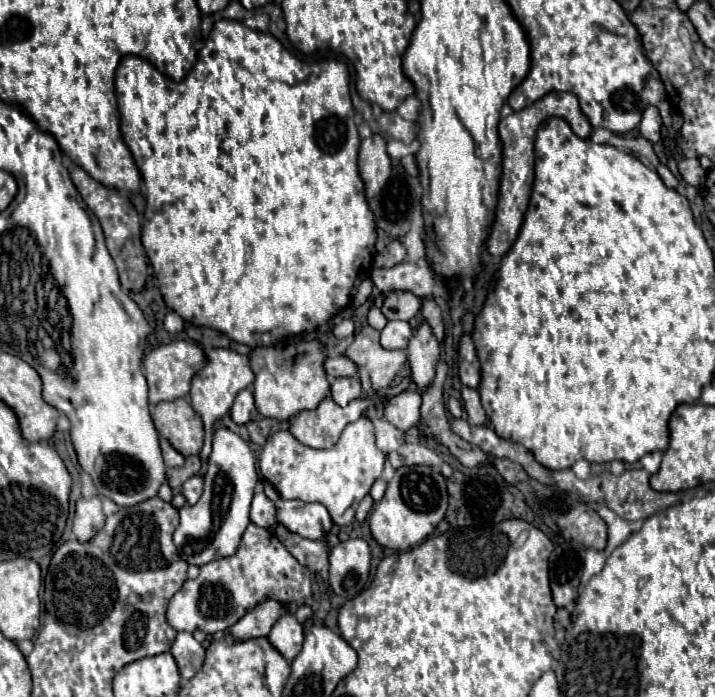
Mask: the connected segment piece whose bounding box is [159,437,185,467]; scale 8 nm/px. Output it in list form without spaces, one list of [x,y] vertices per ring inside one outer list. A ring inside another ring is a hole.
[[[161,437],[159,441],[161,441],[161,451],[163,451],[165,465],[167,465],[167,467],[179,467],[179,465],[183,465],[183,461],[185,461],[183,455],[181,455],[179,451],[175,451],[167,439]]]

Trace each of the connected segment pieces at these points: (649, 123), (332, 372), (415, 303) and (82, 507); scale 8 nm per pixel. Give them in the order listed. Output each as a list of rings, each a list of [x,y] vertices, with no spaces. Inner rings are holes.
[[[649,105],[643,111],[643,119],[641,119],[639,131],[651,143],[657,143],[661,139],[661,115],[659,115],[659,109],[655,105]]]
[[[327,357],[325,359],[325,371],[327,371],[327,377],[329,379],[335,379],[335,377],[353,377],[357,375],[355,371],[355,363],[351,363],[347,357]]]
[[[393,291],[391,295],[387,295],[381,307],[387,319],[399,319],[399,321],[413,319],[419,309],[421,309],[421,301],[415,295],[401,293],[401,291]]]
[[[101,497],[77,501],[77,511],[75,511],[75,519],[73,519],[73,533],[81,543],[93,539],[95,533],[103,527],[103,523],[105,523],[105,515],[101,509]]]

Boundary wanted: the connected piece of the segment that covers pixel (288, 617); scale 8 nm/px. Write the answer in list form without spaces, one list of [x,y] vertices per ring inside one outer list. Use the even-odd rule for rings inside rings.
[[[285,613],[279,617],[279,621],[273,625],[271,633],[267,635],[271,645],[287,659],[291,661],[303,647],[303,625],[295,619],[293,613]]]

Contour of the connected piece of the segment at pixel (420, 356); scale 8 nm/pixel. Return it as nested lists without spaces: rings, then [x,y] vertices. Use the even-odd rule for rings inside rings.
[[[425,323],[421,329],[415,331],[411,343],[409,343],[409,369],[411,379],[419,387],[421,393],[425,393],[433,379],[435,379],[435,365],[439,361],[439,343],[435,341],[429,325]]]

